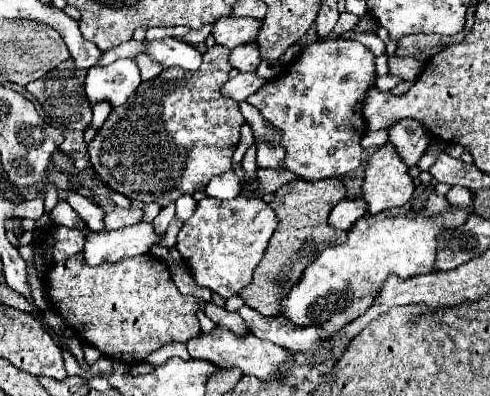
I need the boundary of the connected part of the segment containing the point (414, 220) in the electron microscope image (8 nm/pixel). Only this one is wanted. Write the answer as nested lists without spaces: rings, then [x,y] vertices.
[[[451,206],[449,212],[437,216],[385,218],[375,222],[367,232],[351,228],[345,244],[323,250],[305,268],[301,280],[291,288],[287,298],[281,300],[281,312],[277,316],[291,320],[295,326],[317,326],[321,334],[325,334],[323,338],[333,336],[341,326],[353,322],[371,306],[389,274],[411,278],[431,272],[439,238],[449,238],[449,230],[461,226],[471,212],[473,208]]]

